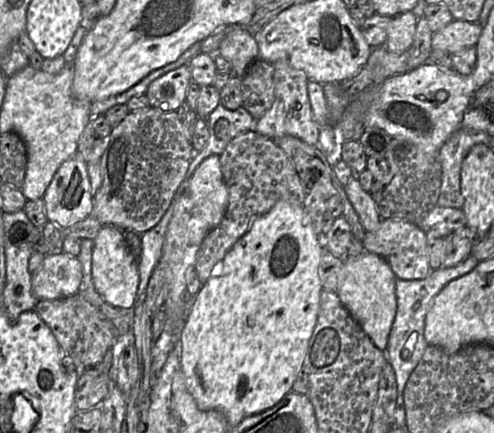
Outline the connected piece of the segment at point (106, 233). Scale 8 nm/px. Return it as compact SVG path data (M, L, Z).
M102 226L93 241L91 275L95 290L108 304L133 309L139 285L138 259L130 251L124 231L115 226Z

